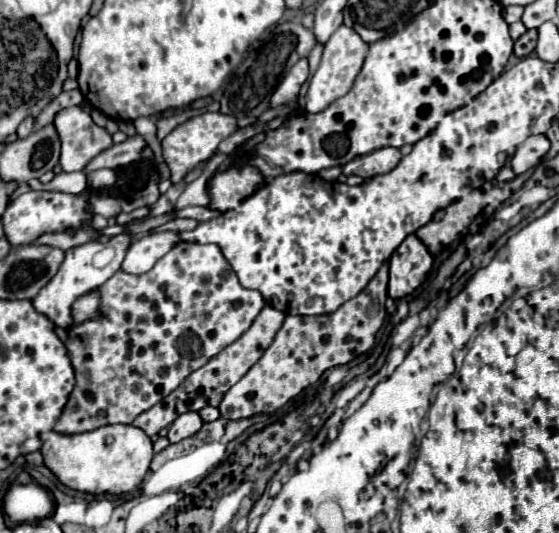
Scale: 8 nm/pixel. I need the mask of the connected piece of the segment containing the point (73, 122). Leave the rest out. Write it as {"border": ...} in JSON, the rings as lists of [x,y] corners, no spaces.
{"border":[[[79,106],[61,110],[53,124],[61,134],[61,168],[63,172],[83,170],[91,158],[109,148],[111,136],[105,128],[99,128],[87,112]]]}

